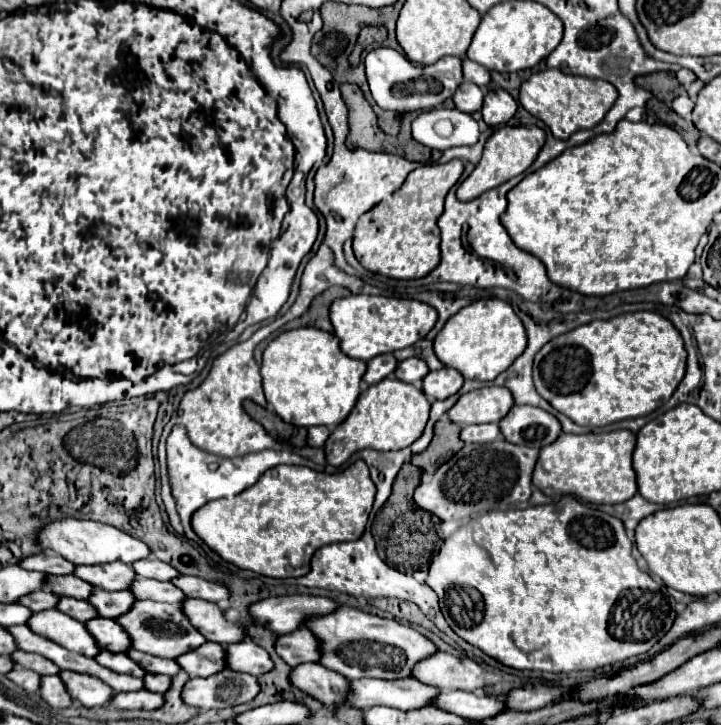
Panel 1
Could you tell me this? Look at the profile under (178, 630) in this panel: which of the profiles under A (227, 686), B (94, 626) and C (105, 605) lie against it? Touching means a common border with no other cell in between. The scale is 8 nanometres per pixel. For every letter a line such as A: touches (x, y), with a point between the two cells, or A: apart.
A: apart
B: touches (123, 631)
C: touches (125, 610)

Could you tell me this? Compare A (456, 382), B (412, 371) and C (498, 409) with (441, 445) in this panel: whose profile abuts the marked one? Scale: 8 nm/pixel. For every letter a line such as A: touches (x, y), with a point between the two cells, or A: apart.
A: apart
B: apart
C: touches (452, 421)

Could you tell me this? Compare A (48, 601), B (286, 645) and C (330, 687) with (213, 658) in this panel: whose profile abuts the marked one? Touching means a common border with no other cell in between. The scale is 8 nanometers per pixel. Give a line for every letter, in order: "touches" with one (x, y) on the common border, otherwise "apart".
A: apart
B: apart
C: apart

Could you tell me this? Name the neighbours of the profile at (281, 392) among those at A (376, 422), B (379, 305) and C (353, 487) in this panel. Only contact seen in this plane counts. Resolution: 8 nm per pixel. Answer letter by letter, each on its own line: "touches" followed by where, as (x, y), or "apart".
A: touches (352, 408)
B: touches (345, 353)
C: apart

